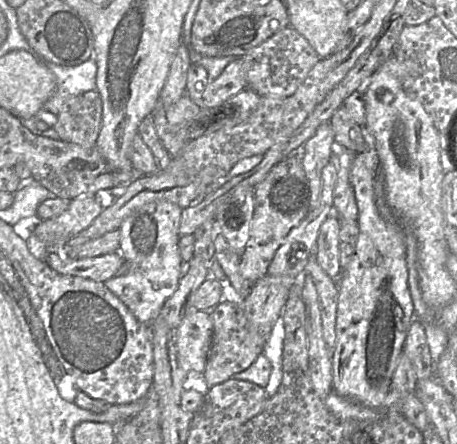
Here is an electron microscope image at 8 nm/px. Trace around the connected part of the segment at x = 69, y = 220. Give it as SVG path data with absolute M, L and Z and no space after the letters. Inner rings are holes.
M95 195L79 196L60 216L39 222L33 235L47 246L63 248L72 237L89 227L103 209Z

